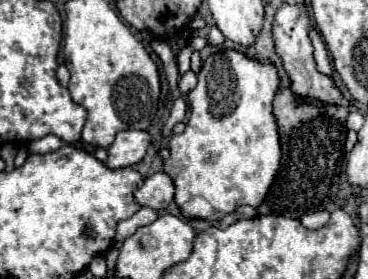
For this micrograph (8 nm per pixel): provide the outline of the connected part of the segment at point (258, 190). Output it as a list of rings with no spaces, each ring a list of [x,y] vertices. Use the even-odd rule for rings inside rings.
[[[225,49],[223,53],[209,55],[197,77],[197,87],[187,95],[191,103],[191,119],[181,135],[171,137],[171,157],[165,161],[163,169],[175,183],[175,203],[179,207],[191,197],[205,197],[213,205],[213,211],[221,213],[211,219],[219,221],[241,205],[259,207],[279,171],[281,143],[277,121],[273,117],[273,97],[279,89],[279,73],[273,63],[259,61],[235,49]]]

